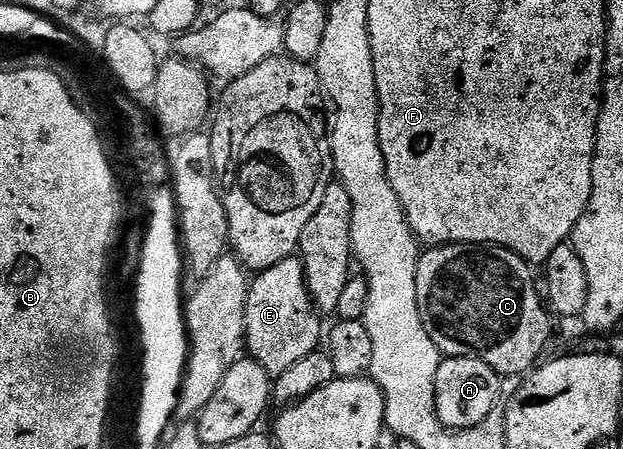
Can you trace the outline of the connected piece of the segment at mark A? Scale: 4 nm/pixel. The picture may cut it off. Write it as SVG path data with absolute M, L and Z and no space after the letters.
M451 356L442 359L439 370L435 374L435 410L439 422L445 428L460 430L477 428L491 414L491 410L499 407L503 396L503 380L487 362L474 356Z

